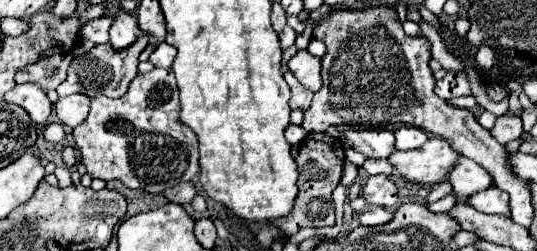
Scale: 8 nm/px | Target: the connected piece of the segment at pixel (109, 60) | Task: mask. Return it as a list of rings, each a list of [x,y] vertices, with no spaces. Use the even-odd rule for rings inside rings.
[[[139,36],[139,40],[135,40],[135,44],[131,44],[131,48],[125,48],[123,52],[115,52],[111,48],[111,44],[97,44],[89,54],[73,58],[73,62],[69,64],[67,70],[67,80],[57,88],[59,96],[67,96],[67,94],[75,94],[75,92],[83,92],[87,96],[109,96],[109,98],[121,98],[127,88],[129,82],[137,76],[137,64],[139,64],[139,54],[143,52],[143,48],[147,46],[149,38],[147,36]],[[81,62],[87,62],[85,66],[81,66]]]

